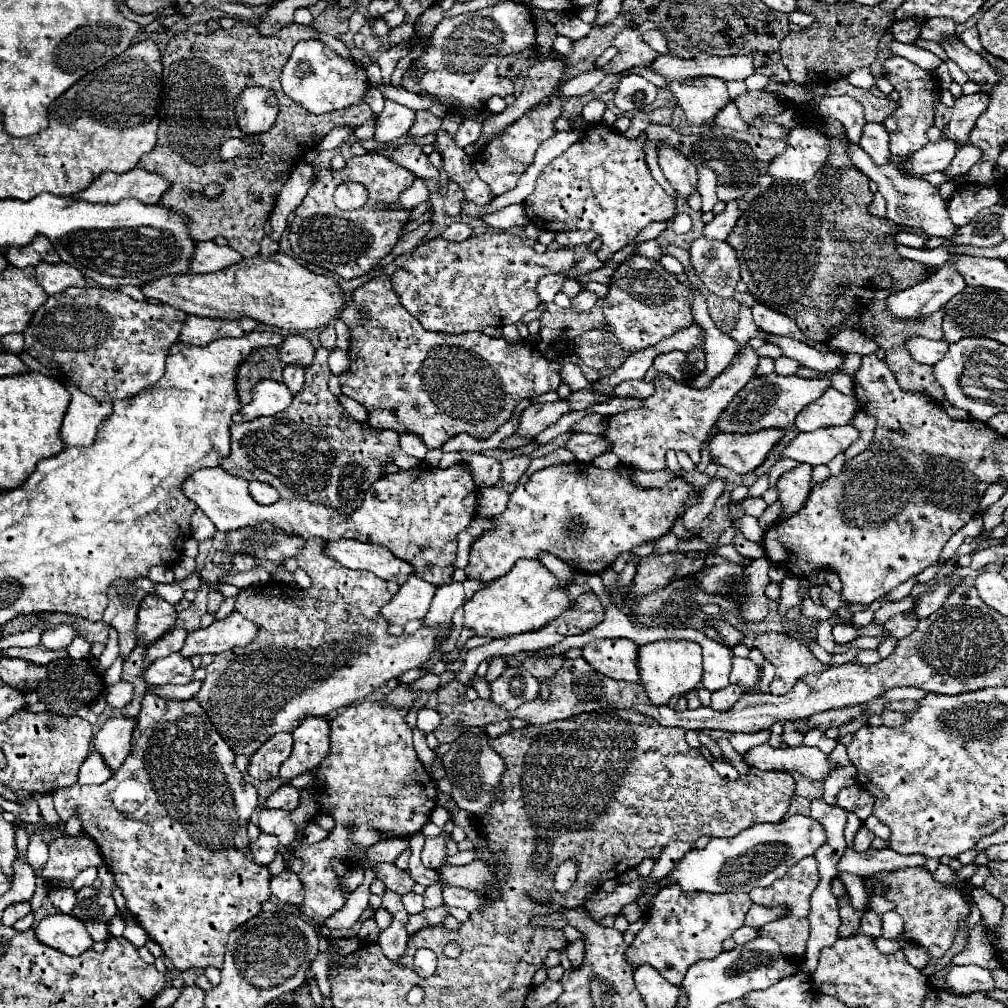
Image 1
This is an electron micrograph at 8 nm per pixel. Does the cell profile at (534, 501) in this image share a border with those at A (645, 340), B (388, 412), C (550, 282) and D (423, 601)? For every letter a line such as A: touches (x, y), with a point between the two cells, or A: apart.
A: apart
B: apart
C: apart
D: apart

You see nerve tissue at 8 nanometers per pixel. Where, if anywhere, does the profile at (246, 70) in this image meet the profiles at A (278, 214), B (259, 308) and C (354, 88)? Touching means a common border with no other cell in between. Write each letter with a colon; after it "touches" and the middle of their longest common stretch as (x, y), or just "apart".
A: touches (281, 188)
B: touches (251, 256)
C: touches (298, 102)

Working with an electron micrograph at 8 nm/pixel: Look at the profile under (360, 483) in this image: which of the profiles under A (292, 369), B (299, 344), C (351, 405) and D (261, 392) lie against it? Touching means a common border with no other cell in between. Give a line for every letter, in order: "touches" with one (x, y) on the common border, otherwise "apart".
A: touches (303, 381)
B: touches (311, 360)
C: touches (346, 412)
D: touches (265, 415)

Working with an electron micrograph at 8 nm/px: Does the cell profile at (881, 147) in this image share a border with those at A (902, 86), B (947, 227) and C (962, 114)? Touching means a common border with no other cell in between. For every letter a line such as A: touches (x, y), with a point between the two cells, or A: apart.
A: touches (888, 138)
B: touches (870, 157)
C: apart

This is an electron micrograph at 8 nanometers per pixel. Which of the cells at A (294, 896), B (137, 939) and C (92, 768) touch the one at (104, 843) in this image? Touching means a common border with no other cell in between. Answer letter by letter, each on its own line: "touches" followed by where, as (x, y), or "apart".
A: touches (269, 887)
B: touches (139, 924)
C: touches (94, 783)

